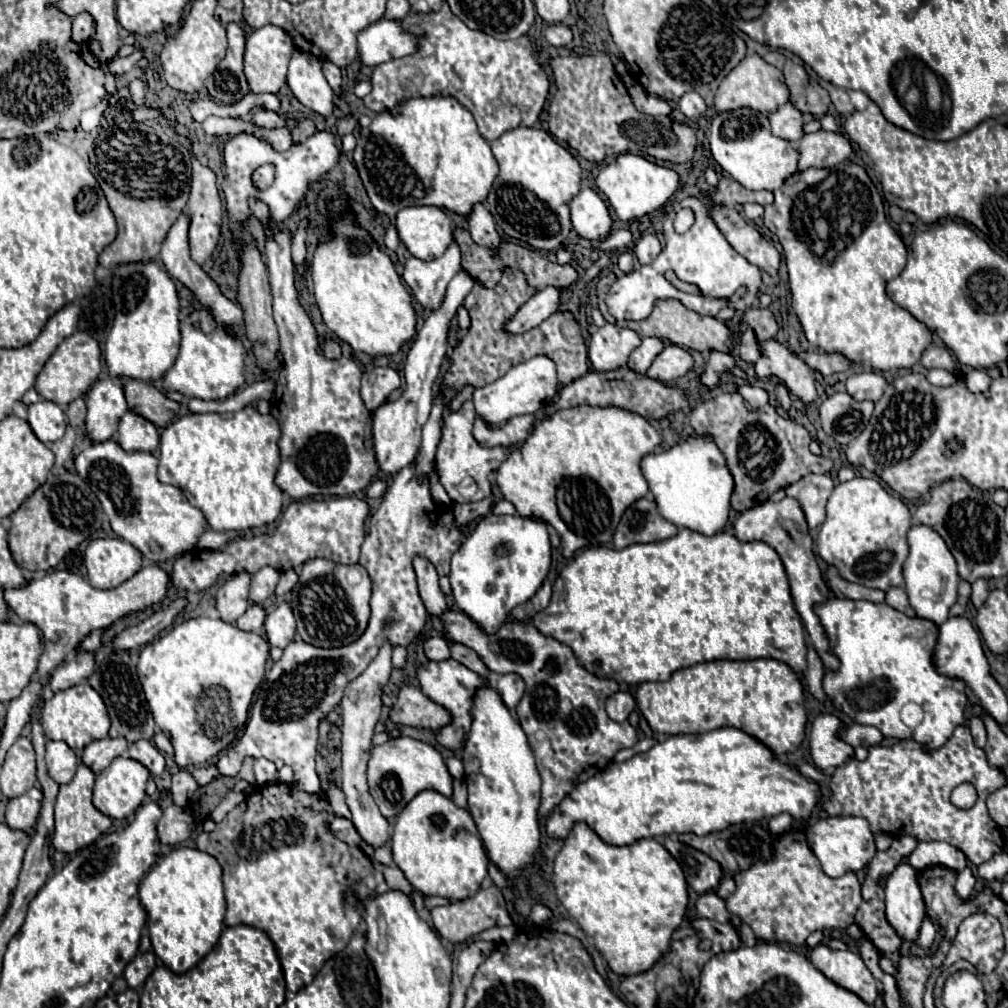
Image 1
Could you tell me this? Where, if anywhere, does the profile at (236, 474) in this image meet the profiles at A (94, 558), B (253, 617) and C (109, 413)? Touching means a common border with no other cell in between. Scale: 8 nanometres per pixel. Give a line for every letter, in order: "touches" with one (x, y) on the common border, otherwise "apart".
A: apart
B: apart
C: apart

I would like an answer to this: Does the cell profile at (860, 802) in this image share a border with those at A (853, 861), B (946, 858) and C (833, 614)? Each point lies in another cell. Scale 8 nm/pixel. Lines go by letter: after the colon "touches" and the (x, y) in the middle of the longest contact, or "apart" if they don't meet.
A: touches (854, 815)
B: touches (948, 843)
C: touches (907, 739)

